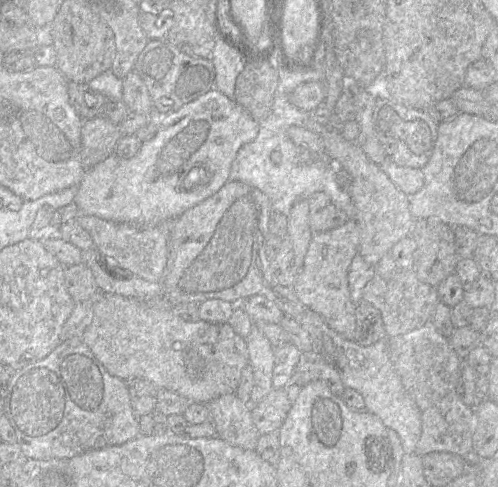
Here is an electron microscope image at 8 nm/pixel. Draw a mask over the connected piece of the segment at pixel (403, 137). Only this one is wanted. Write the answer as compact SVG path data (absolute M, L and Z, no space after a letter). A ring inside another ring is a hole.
M376 98L373 127L388 159L398 166L422 169L429 161L437 138L439 123L427 110L407 107L391 98Z

